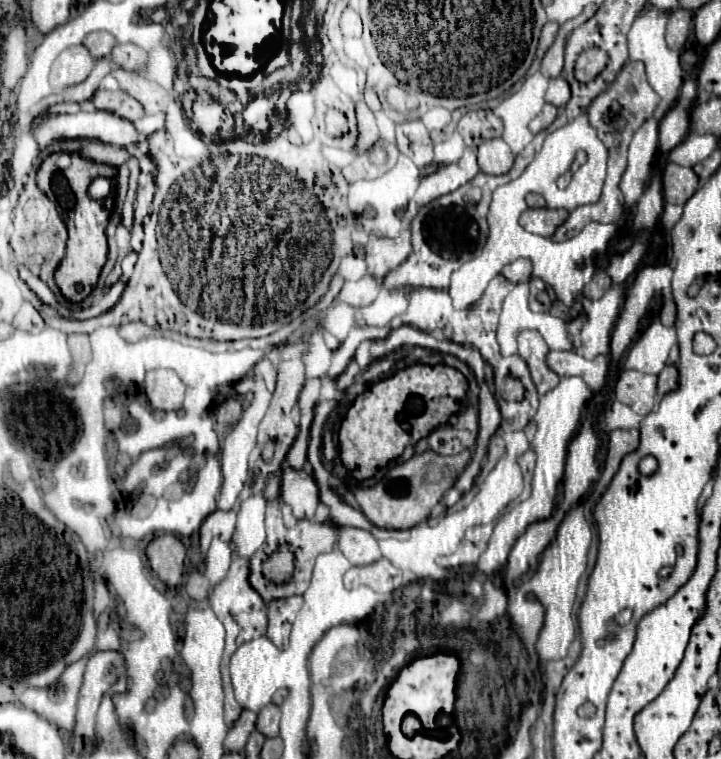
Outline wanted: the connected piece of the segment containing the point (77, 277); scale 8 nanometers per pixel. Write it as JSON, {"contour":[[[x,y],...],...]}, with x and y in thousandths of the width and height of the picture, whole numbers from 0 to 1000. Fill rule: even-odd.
{"contour":[[[69,203],[55,224],[53,224],[53,248],[67,256],[69,264],[78,266],[78,274],[94,300],[94,327],[92,337],[78,356],[78,374],[86,390],[97,398],[114,398],[136,372],[139,356],[147,348],[150,321],[147,321],[147,295],[150,295],[150,274],[139,264],[128,264],[122,258],[122,242],[136,235],[161,235],[161,221],[150,216],[133,216],[117,211],[111,203]]]}

